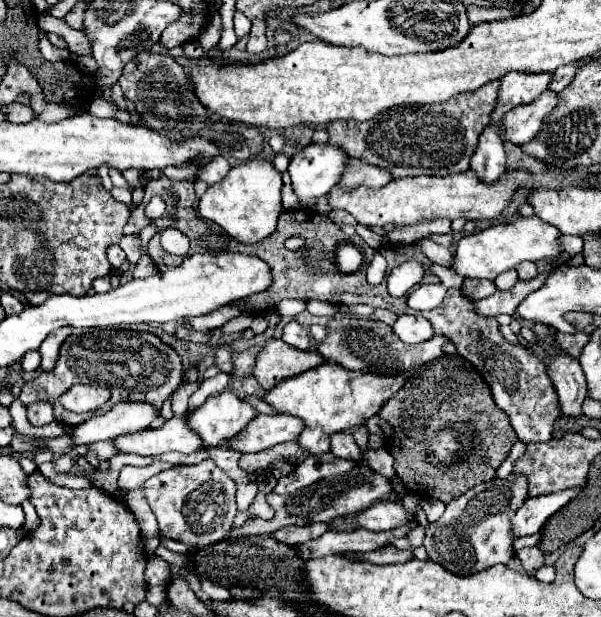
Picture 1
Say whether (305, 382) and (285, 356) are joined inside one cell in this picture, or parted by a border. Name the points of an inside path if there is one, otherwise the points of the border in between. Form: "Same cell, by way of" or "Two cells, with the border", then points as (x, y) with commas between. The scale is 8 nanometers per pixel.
Two cells, with the border (266, 390), (272, 390), (280, 381), (300, 375), (300, 373), (305, 373), (308, 369), (319, 367), (325, 362)

